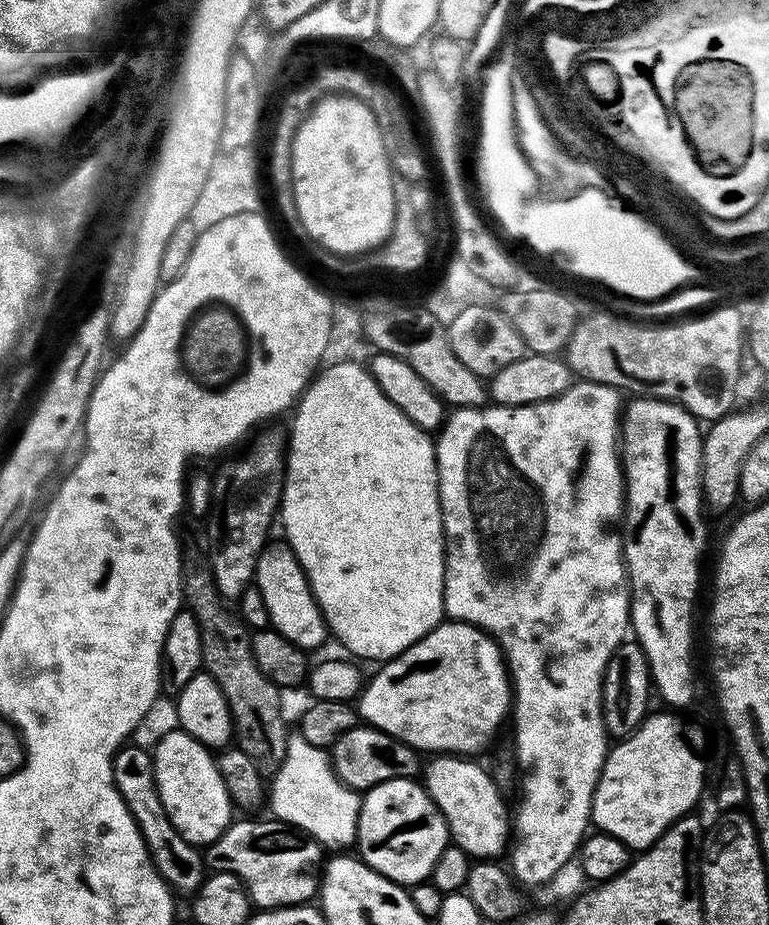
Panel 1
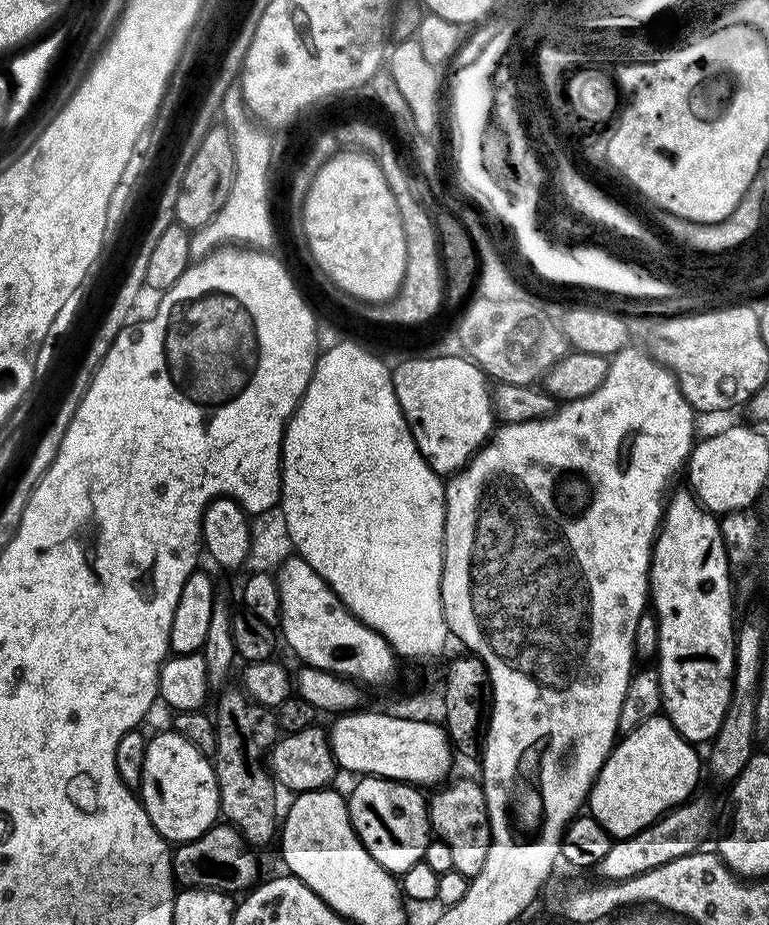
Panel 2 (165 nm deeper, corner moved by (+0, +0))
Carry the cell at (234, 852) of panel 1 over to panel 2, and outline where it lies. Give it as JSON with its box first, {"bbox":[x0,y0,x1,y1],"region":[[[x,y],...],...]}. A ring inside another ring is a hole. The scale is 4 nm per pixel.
{"bbox":[172,822,257,893],"region":[[[217,822],[197,840],[181,844],[172,853],[172,874],[184,888],[219,888],[243,893],[257,883],[256,860],[247,852],[246,841],[231,824]]]}

